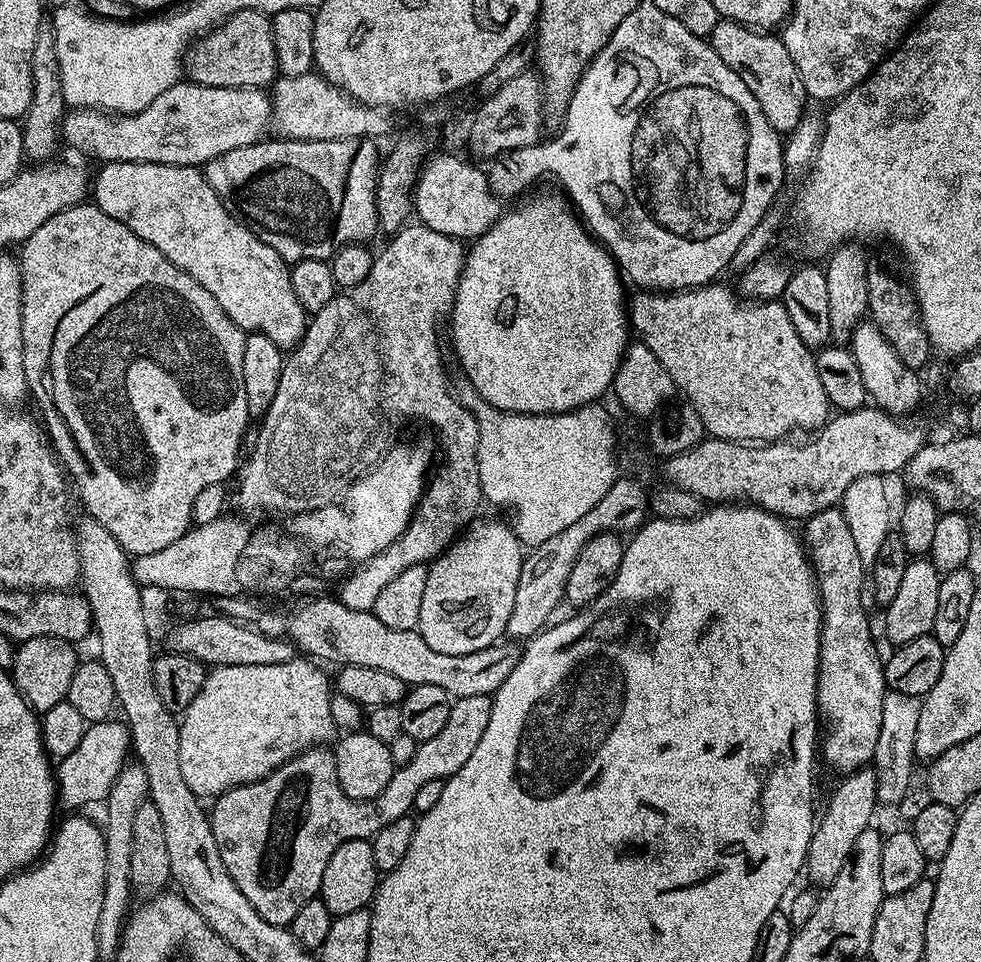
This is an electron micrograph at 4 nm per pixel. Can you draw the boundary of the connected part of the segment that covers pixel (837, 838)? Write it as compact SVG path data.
M872 766L858 768L854 772L847 773L844 780L837 786L828 802L824 817L819 817L818 823L812 829L810 846L808 847L808 859L806 872L809 872L821 886L827 886L834 882L841 873L846 858L858 839L858 834L866 830L873 823L872 815L878 809L878 778L876 769Z

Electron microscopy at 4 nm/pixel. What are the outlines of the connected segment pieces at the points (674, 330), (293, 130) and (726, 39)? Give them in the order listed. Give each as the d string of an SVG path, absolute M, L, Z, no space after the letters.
M720 282L705 284L703 288L690 288L679 292L662 292L659 290L640 290L635 293L637 296L630 300L630 328L636 332L639 339L650 350L662 366L666 366L666 374L676 383L676 391L694 410L698 410L698 418L702 418L704 431L709 437L718 440L738 440L741 442L771 442L785 439L796 427L815 430L829 419L830 405L826 398L826 390L822 390L822 381L818 379L818 366L813 349L798 338L798 330L794 330L794 322L790 322L790 314L786 306L779 299L761 299L753 302L751 299L741 298L730 287L723 288Z
M313 70L297 76L280 76L271 85L271 127L286 140L345 140L381 138L392 128L392 120L383 107L355 100L325 76Z
M721 20L716 23L710 43L712 49L750 86L750 94L758 98L758 106L762 106L762 114L770 122L774 131L787 134L798 126L804 117L806 105L810 97L802 86L802 78L798 74L798 66L794 66L794 58L790 58L790 50L786 50L783 39L768 30L749 28L747 24L739 24L737 20Z

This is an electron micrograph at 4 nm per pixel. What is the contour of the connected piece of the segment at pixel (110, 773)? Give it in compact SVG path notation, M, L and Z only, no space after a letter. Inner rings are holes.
M109 718L89 723L82 734L82 742L78 742L78 746L74 751L59 761L60 768L58 764L54 772L58 789L58 800L63 807L65 804L66 807L72 808L68 810L84 810L87 804L97 803L96 805L99 805L108 799L108 792L112 789L121 768L125 765L126 759L124 760L124 758L130 750L128 725L119 719L117 720L116 718Z

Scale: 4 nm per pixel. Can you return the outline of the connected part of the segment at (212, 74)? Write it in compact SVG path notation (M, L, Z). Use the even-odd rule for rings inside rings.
M258 10L235 12L189 47L182 68L191 83L202 86L267 89L278 76L271 19Z

